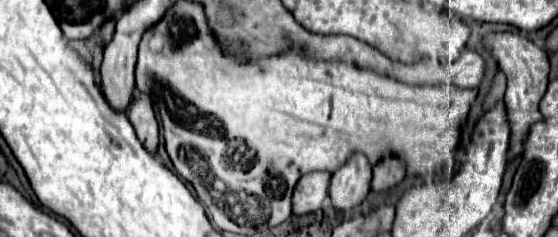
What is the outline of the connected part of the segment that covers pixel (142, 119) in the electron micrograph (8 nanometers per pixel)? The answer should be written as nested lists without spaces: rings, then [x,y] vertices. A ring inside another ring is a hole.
[[[137,92],[133,102],[129,104],[127,116],[139,136],[139,140],[143,142],[143,146],[149,152],[157,152],[157,144],[159,144],[159,124],[153,112],[153,100],[149,94]]]

